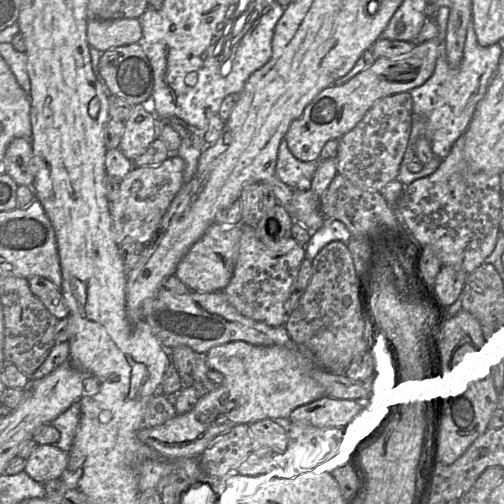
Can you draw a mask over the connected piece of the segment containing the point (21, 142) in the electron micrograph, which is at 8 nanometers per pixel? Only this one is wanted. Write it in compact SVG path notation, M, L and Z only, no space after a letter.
M15 138L8 145L4 156L6 174L18 186L32 187L34 181L34 164L30 140Z

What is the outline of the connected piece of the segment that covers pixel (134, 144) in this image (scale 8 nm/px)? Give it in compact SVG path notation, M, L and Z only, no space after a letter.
M154 100L135 104L125 122L125 130L119 144L121 152L131 161L143 154L157 138Z

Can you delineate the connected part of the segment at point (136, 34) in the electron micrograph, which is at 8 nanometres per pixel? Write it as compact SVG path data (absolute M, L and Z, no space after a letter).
M90 19L88 21L88 44L101 53L119 46L141 43L142 38L140 19Z

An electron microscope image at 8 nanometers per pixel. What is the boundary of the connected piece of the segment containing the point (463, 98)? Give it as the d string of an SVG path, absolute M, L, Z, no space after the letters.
M471 13L462 61L458 68L451 68L446 57L445 38L447 25L448 21L445 21L444 26L437 26L435 19L426 17L420 33L411 42L417 45L436 38L439 42L439 53L434 72L430 78L423 85L409 92L413 100L412 129L408 147L401 163L407 164L407 168L408 163L415 157L414 144L419 138L426 138L430 142L432 152L439 159L444 160L450 154L455 142L467 130L477 105L484 97L488 85L497 70L502 54L502 43L500 42L485 47L478 43Z

